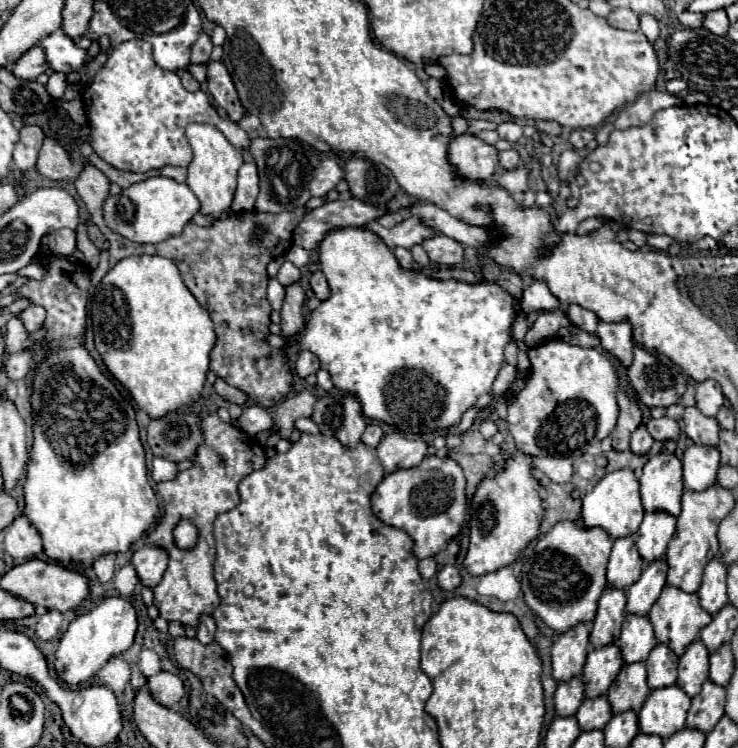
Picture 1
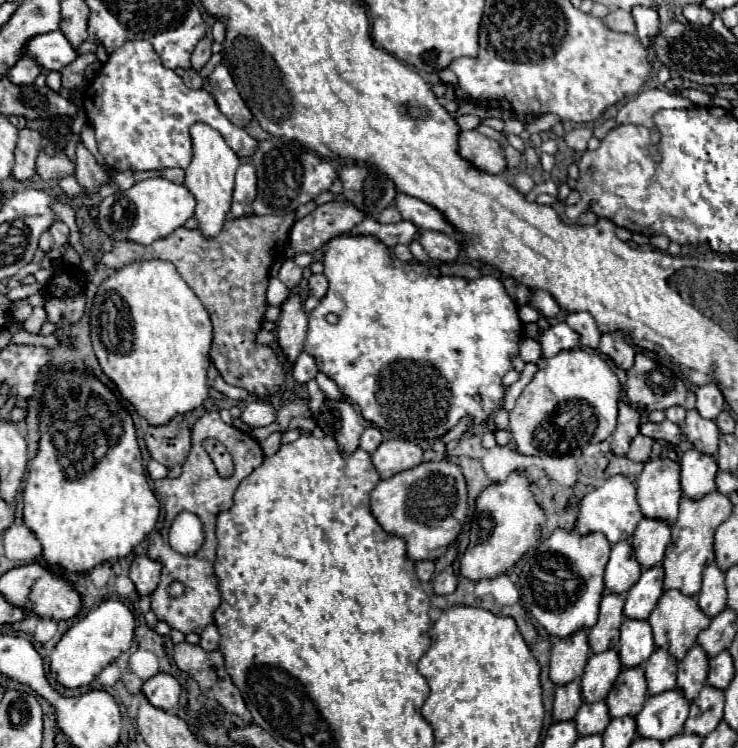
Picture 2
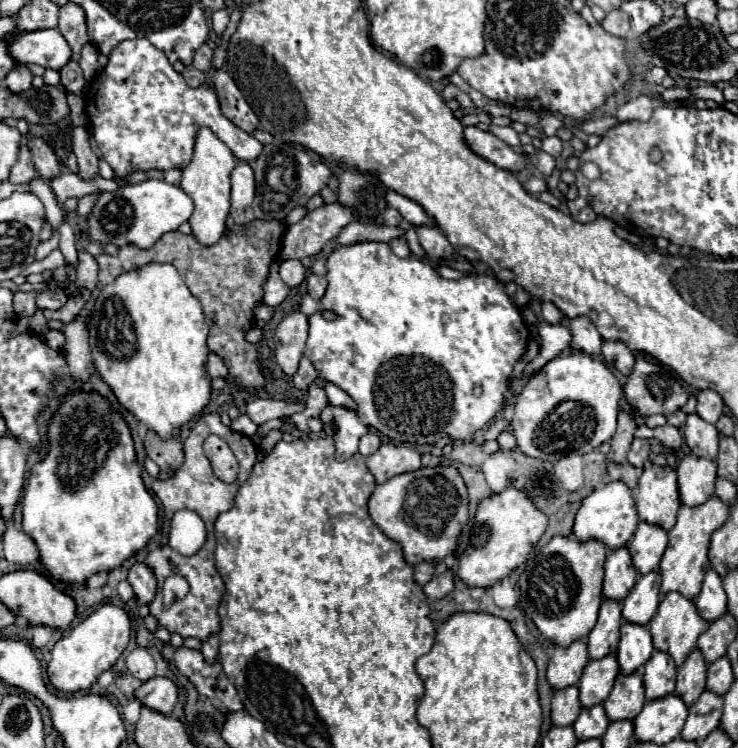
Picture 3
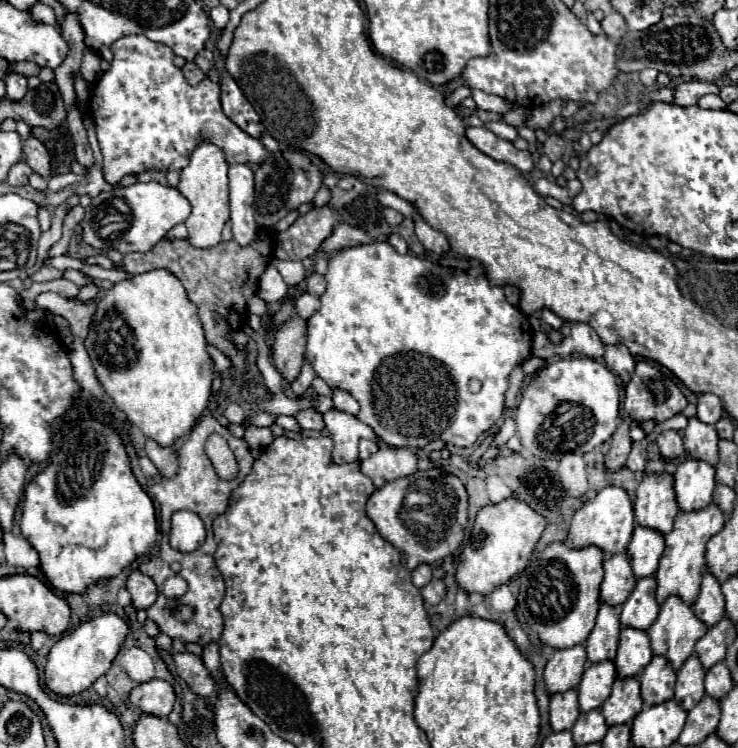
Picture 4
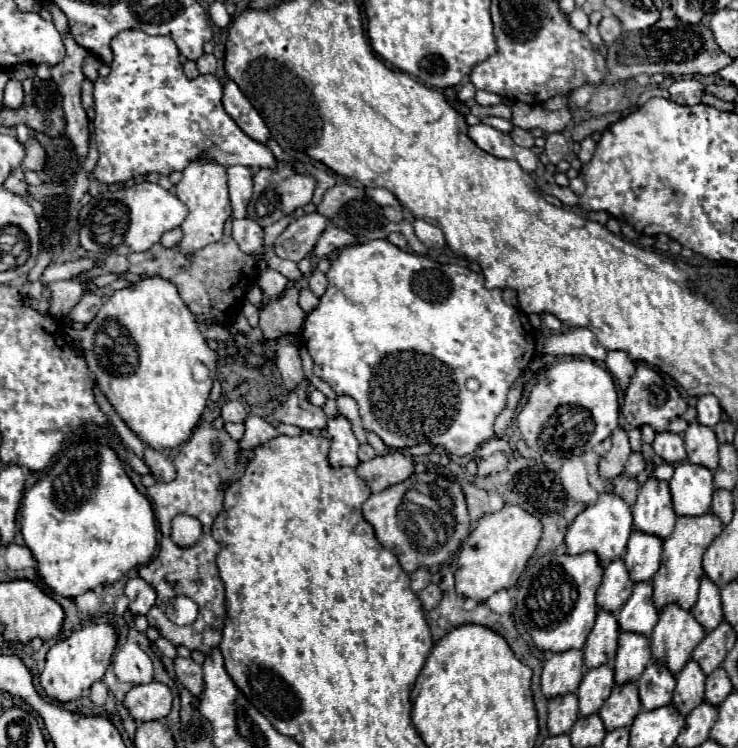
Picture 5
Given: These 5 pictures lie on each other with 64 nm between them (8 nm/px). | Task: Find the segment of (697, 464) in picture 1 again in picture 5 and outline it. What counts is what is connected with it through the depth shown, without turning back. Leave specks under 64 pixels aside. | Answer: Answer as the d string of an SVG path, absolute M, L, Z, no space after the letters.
M690 462L678 464L670 480L670 494L676 516L702 516L710 512L714 494L712 472Z

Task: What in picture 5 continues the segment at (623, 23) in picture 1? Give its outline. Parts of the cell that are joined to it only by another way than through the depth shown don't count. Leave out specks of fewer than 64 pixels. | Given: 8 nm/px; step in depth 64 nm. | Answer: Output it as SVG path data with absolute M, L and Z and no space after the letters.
M608 14L608 16L604 16L602 22L598 24L598 32L600 32L600 36L602 36L602 40L604 40L606 44L612 44L612 42L620 36L622 24L620 24L612 14Z

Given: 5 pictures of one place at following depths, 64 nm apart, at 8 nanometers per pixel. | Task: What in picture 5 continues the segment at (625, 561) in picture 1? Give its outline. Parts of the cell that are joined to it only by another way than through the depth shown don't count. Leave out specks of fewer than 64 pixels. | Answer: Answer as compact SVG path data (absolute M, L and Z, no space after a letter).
M614 560L604 566L602 584L596 594L596 606L600 610L616 614L632 594L634 582L628 576L628 570L622 560Z

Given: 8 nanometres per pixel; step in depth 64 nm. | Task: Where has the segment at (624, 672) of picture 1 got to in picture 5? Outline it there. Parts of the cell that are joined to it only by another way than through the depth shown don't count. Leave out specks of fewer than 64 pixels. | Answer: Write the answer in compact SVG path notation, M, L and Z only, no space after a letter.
M628 682L612 688L612 694L602 704L598 714L604 722L604 728L612 732L616 728L628 728L640 710L642 710L642 704L636 692L636 684Z

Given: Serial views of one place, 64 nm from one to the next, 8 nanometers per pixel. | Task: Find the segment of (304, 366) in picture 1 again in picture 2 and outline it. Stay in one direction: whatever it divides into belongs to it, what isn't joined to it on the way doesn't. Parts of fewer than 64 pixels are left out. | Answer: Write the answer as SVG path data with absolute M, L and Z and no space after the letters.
M302 352L302 354L300 354L300 358L298 358L298 360L296 360L296 364L294 364L294 370L292 370L294 380L296 380L298 384L306 384L308 380L316 378L316 374L318 374L316 362L312 360L312 356L310 356L310 354Z

